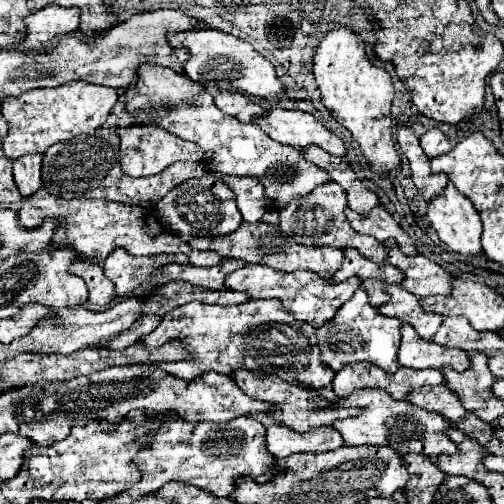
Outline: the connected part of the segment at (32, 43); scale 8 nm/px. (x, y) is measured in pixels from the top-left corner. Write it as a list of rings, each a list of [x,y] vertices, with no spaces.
[[[55,4],[45,6],[45,10],[39,10],[37,14],[25,18],[27,38],[23,40],[23,46],[29,50],[41,50],[53,44],[53,36],[59,40],[61,36],[79,28],[79,16],[81,10],[77,8],[63,8]]]

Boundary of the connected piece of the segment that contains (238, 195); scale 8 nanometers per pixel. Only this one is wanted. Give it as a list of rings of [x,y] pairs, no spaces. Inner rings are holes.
[[[223,178],[223,182],[233,190],[243,220],[245,222],[261,220],[265,212],[263,186],[257,184],[253,178]]]

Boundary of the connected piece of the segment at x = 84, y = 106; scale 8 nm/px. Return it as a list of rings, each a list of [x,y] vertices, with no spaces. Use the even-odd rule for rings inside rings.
[[[67,82],[65,86],[59,86],[59,88],[53,88],[53,90],[37,88],[37,90],[25,92],[21,98],[7,98],[1,104],[1,116],[9,124],[7,136],[1,140],[3,154],[9,160],[17,160],[25,154],[43,154],[55,142],[73,140],[79,134],[93,134],[99,126],[103,126],[103,122],[109,116],[109,110],[115,106],[115,102],[117,102],[117,90],[115,88],[93,86],[89,82]]]

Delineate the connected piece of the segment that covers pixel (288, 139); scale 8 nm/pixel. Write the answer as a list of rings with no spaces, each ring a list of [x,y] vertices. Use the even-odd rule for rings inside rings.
[[[273,106],[265,112],[265,116],[253,118],[253,124],[257,124],[269,138],[279,144],[297,148],[315,144],[333,156],[345,156],[345,144],[341,138],[329,132],[313,114]]]

